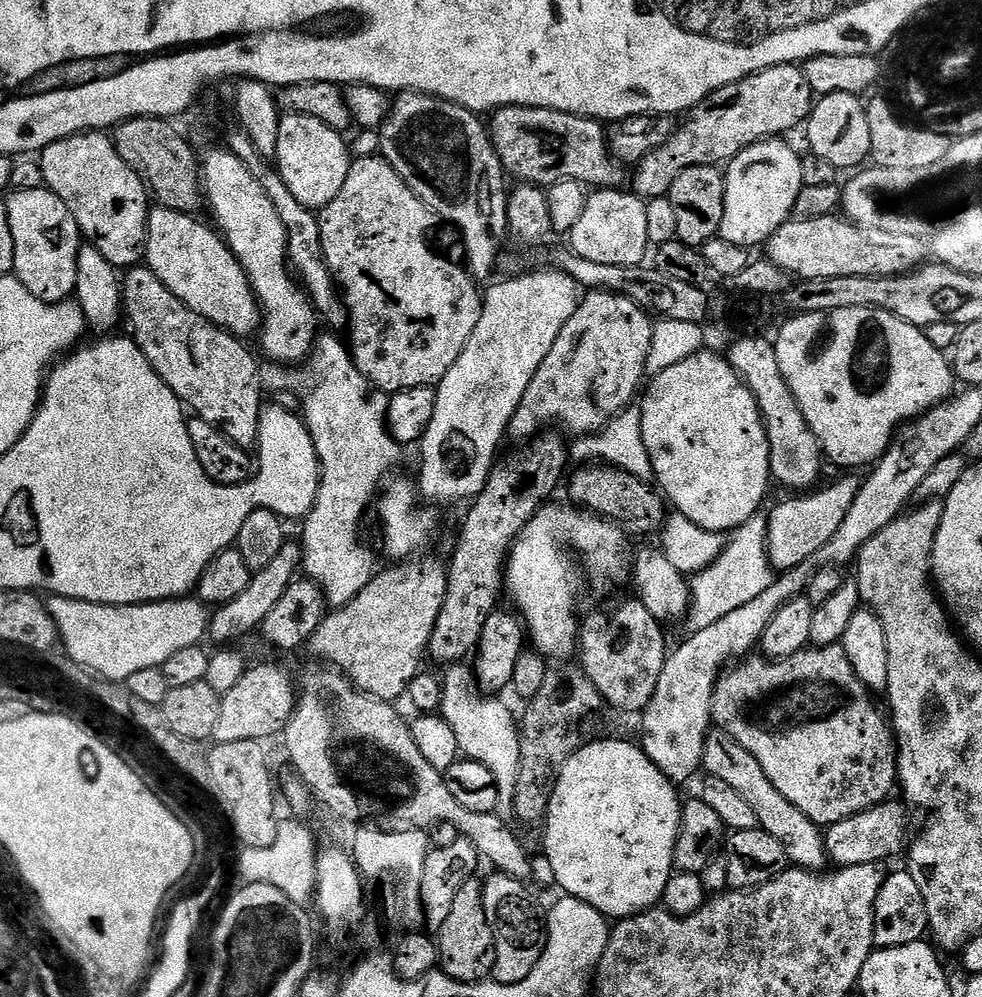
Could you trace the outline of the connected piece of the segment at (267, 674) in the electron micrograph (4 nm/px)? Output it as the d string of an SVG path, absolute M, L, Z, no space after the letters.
M260 664L257 668L249 667L242 679L226 694L220 697L221 710L218 722L214 725L211 739L218 744L226 742L250 742L251 740L267 741L267 736L283 733L285 725L298 703L294 688L272 664Z

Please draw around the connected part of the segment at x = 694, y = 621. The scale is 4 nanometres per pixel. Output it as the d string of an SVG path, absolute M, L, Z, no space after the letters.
M757 514L727 537L723 554L707 570L691 577L691 604L686 624L692 632L697 632L718 622L718 618L726 618L738 606L746 606L746 602L758 598L773 579L774 569L768 560L768 521Z

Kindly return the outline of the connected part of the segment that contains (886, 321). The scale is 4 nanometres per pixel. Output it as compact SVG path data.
M851 308L850 310L834 310L833 312L822 314L806 314L805 316L793 316L785 319L785 324L781 326L780 333L774 336L776 353L778 354L778 366L782 368L782 378L790 386L794 398L798 402L798 410L806 418L814 438L820 443L820 451L825 457L828 456L836 464L841 464L844 468L860 468L863 464L867 466L875 465L876 461L892 447L894 435L892 431L899 426L903 420L912 422L921 414L928 411L929 408L935 408L943 400L949 399L953 395L954 377L952 374L952 365L949 357L941 349L930 342L927 331L922 328L916 328L910 322L902 322L902 318L894 318L894 314L886 314L886 310L874 310L873 308Z

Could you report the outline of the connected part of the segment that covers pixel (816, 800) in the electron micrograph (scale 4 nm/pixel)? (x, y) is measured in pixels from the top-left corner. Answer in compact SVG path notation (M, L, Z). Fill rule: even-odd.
M843 643L828 644L825 648L815 646L806 646L801 652L795 652L792 656L787 656L781 660L769 660L759 658L752 661L752 658L745 659L743 662L736 662L731 665L730 670L721 671L720 679L716 681L716 689L712 694L712 719L717 729L723 730L742 746L742 750L750 750L754 758L758 758L758 766L766 770L766 778L774 782L774 790L786 798L806 816L810 822L827 826L837 824L854 814L862 814L871 808L877 808L879 804L885 803L888 796L898 788L898 777L895 767L888 766L884 768L884 755L890 752L890 724L886 719L885 713L876 709L873 693L868 691L867 686L854 674L853 667L850 666L850 660L846 658L846 650Z

